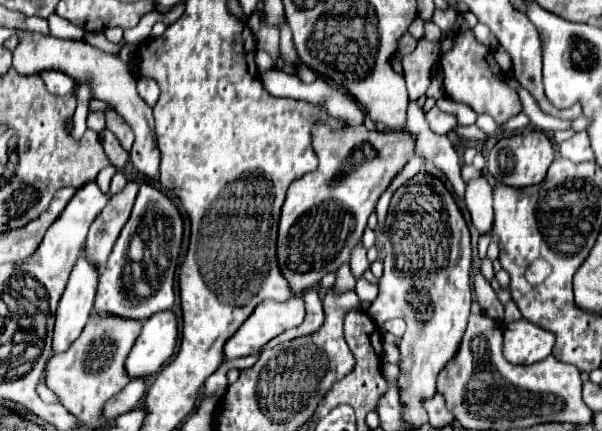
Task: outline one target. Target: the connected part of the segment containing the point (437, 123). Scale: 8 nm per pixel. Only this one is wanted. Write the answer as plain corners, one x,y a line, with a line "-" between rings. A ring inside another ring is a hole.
433,107
433,109
425,115
425,119
429,121
431,131
437,131
439,135
449,133
449,131
457,125
457,117
455,117
455,115
449,115
449,113
439,111
439,107

